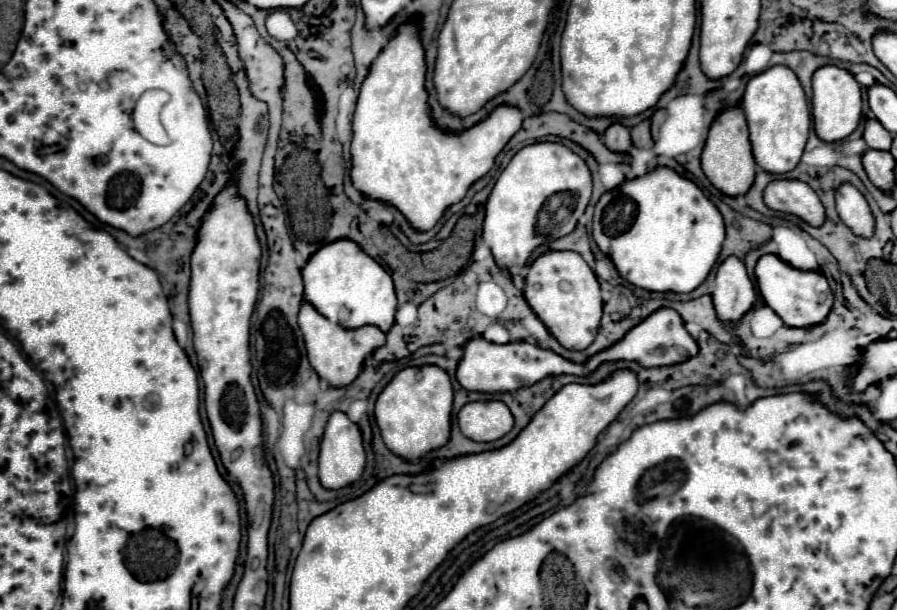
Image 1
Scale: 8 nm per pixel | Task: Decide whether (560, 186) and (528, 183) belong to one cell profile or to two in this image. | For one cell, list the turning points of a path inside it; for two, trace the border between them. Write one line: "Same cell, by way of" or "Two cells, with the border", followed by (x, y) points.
Same cell, by way of (544, 183)

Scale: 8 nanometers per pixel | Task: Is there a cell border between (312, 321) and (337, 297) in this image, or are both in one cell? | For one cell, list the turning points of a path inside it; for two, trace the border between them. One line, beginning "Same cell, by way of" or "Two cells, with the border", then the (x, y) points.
Two cells, with the border (304, 301), (315, 306), (315, 309), (324, 318), (336, 323), (336, 326), (340, 326), (344, 330), (358, 330), (358, 328), (365, 326)

